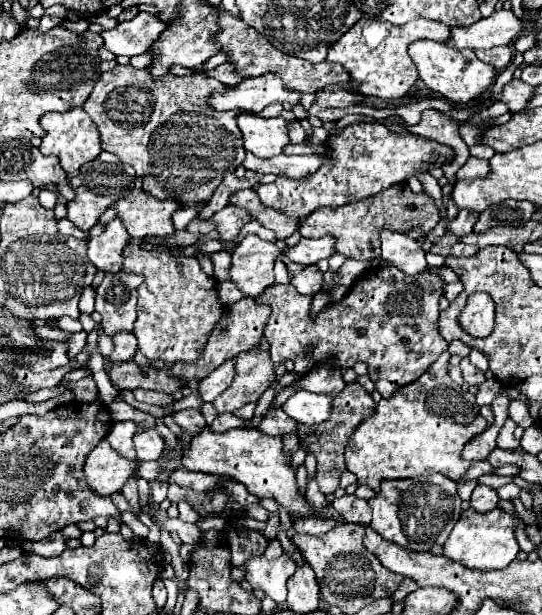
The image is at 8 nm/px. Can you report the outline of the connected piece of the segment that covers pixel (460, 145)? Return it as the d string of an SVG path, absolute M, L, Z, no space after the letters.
M429 108L429 110L425 110L421 114L421 122L419 124L405 124L405 129L409 130L411 134L417 134L417 136L423 136L423 138L429 138L429 140L437 140L437 142L453 148L453 161L442 169L448 180L447 185L442 187L442 199L445 206L450 198L452 184L456 179L456 172L459 170L459 158L469 158L467 144L459 136L459 126L461 124L463 122L457 122L457 120L449 118L447 114L443 114L439 110L433 110L433 108Z

